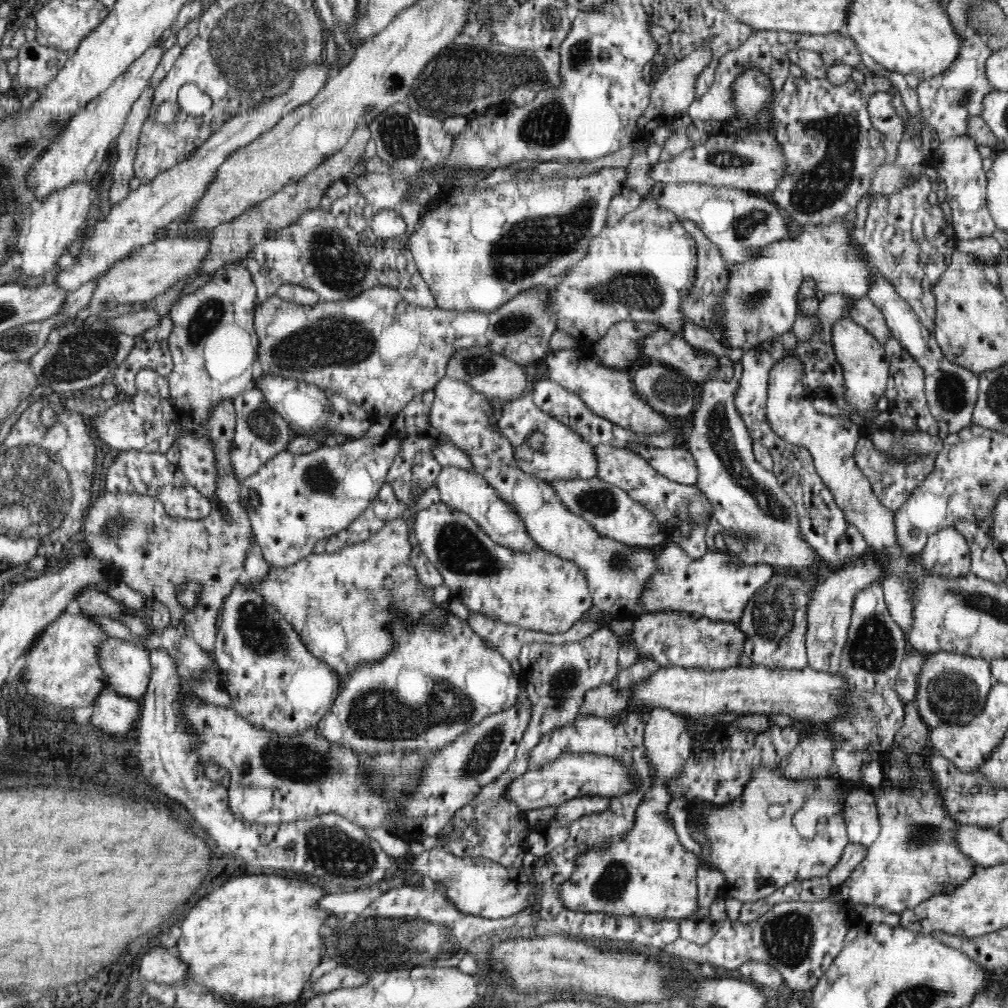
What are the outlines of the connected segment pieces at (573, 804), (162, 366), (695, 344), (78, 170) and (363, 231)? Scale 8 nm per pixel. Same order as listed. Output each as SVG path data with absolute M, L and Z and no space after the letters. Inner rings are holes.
M576 796L564 804L560 804L555 812L555 822L563 828L569 828L570 824L578 818L590 816L590 814L600 814L610 806L608 799L603 796Z
M163 315L154 328L145 330L135 338L132 350L114 372L115 386L120 394L136 394L136 378L143 368L154 370L164 379L172 373L173 361L168 346L172 329L171 318L169 315Z
M687 315L685 316L685 325L682 326L680 333L691 348L703 352L703 354L711 354L716 357L727 355L733 362L740 361L744 354L742 349L725 347L718 336L708 329L700 328L691 318L687 318Z
M154 43L140 58L137 58L104 92L89 102L84 109L74 114L74 117L57 138L56 144L50 146L48 152L40 158L31 181L37 185L38 202L56 188L79 180L92 180L104 156L109 151L108 146L121 133L131 106L138 100L142 91L148 86L154 70L158 68L165 53L164 44Z
M350 191L336 199L328 211L318 206L313 211L303 212L288 226L267 231L264 239L251 246L245 256L246 267L257 286L258 304L285 284L294 283L313 290L322 301L354 298L374 285L388 284L398 288L411 305L436 307L434 295L411 253L410 239L397 236L381 242L362 215L366 204L361 194Z

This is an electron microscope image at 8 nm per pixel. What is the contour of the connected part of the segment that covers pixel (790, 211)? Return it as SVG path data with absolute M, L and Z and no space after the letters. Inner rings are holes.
M870 74L864 77L861 86L852 78L840 86L834 85L827 78L817 79L806 75L789 75L786 78L780 97L770 114L771 132L784 148L784 155L789 162L789 173L781 178L777 189L773 190L770 196L786 211L786 218L790 216L792 220L806 227L827 224L855 209L862 196L869 193L873 176L881 165L886 164L885 158L888 156L884 143L885 135L874 129L870 120L869 97L874 93L888 93L891 96L891 105L896 114L903 121L906 120L906 132L903 134L908 133L910 113L890 78Z

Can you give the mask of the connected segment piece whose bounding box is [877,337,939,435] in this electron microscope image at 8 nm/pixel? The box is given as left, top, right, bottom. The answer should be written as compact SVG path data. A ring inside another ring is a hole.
M890 337L884 344L886 355L890 362L890 376L885 396L878 400L878 410L896 411L914 418L918 428L930 435L939 434L939 425L933 417L925 398L925 373L923 368L916 363L916 359L900 344L900 341Z

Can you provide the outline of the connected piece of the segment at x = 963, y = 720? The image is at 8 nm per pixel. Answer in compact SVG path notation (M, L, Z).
M932 653L919 670L914 703L929 728L940 725L968 725L985 709L994 684L989 661L960 654Z

